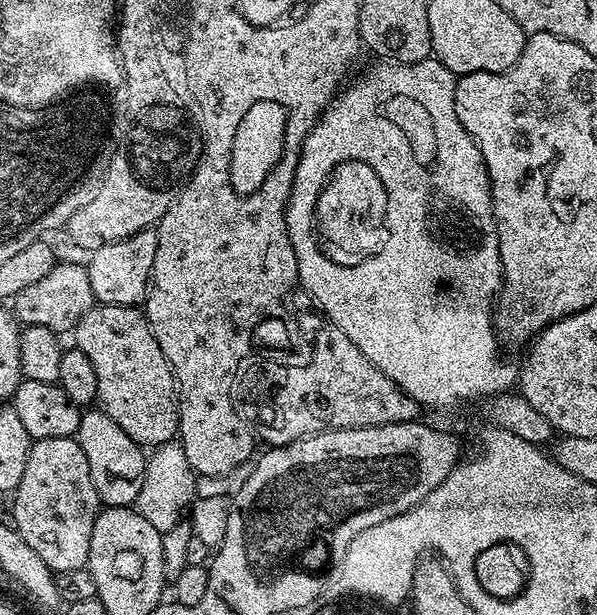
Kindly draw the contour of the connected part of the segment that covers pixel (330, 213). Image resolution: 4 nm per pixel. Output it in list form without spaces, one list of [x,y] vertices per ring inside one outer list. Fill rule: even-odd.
[[[348,155],[346,159],[337,159],[333,167],[329,167],[325,179],[321,179],[321,192],[319,201],[313,210],[311,221],[311,241],[313,248],[319,252],[319,257],[325,259],[325,263],[333,263],[333,268],[341,271],[357,271],[357,267],[365,267],[365,263],[374,263],[376,259],[382,259],[385,255],[385,247],[389,247],[389,239],[393,239],[393,231],[389,228],[389,187],[385,187],[385,179],[381,179],[381,171],[369,163],[369,159],[357,159],[357,155]]]

